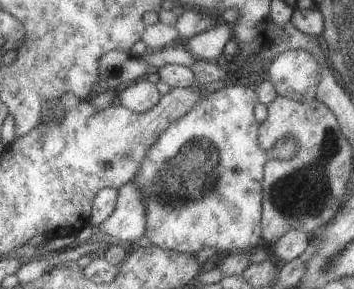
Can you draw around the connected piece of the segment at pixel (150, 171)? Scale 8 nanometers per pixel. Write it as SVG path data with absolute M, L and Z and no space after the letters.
M232 82L214 87L188 115L172 123L158 143L148 151L134 183L142 189L148 225L146 235L151 243L162 249L180 253L198 253L206 247L232 251L257 251L266 245L262 235L263 181L265 166L272 158L260 145L261 122L255 115L258 95L254 89Z

